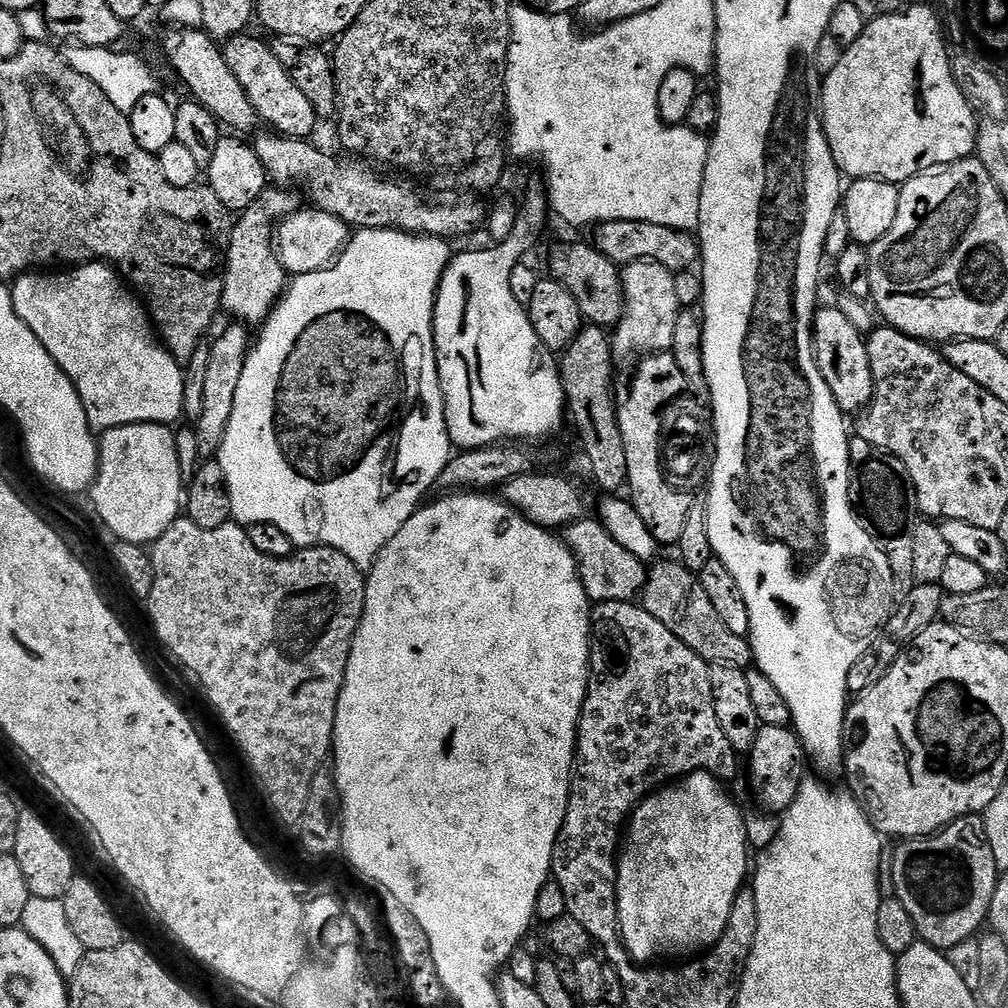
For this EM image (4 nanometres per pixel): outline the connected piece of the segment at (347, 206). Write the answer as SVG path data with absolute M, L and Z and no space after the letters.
M257 135L254 147L262 166L268 171L269 181L285 190L299 190L301 193L304 191L312 199L309 200L311 207L320 208L326 214L334 214L334 218L342 218L342 222L346 222L349 229L395 228L398 232L410 232L417 236L431 238L431 236L468 236L479 224L481 227L485 223L486 204L484 206L480 201L483 199L475 195L440 196L435 200L434 197L427 196L418 185L411 184L408 180L387 180L386 177L371 172L366 168L368 166L365 163L357 162L352 158L339 160L338 157L308 144L312 142L307 139L296 140L292 136L268 135L272 136Z

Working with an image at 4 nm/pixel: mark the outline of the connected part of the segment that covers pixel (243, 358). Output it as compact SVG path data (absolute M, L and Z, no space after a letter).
M232 322L229 325L217 340L211 341L212 349L210 363L206 369L202 414L194 421L198 434L198 450L204 458L215 457L226 438L226 426L230 426L230 414L234 414L234 394L238 394L238 382L242 378L242 370L246 366L250 351L249 329L240 322Z

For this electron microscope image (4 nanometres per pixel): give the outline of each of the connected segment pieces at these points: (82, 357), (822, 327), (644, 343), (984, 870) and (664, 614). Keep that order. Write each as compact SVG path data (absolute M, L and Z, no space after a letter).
M103 262L52 270L49 276L40 272L33 270L16 277L10 288L14 310L78 390L88 425L93 430L123 424L175 425L175 420L184 416L184 368L164 347L147 307L120 273Z
M817 307L812 323L812 349L818 362L818 370L822 370L822 378L826 378L826 386L830 386L830 394L834 394L841 412L856 414L867 408L872 400L872 371L868 345L862 333L854 330L850 318L846 318L840 308Z
M639 260L623 265L620 277L624 291L624 313L611 337L613 353L617 357L635 357L637 354L669 351L674 338L674 322L682 311L678 293L674 290L676 273L653 260Z
M983 815L963 816L931 836L908 838L897 844L892 856L893 893L906 906L917 937L941 950L956 948L975 937L979 928L985 927L1001 873L986 838Z
M679 559L662 560L647 569L644 586L638 597L646 614L658 618L658 622L662 622L662 626L666 626L666 630L678 638L678 642L686 642L686 646L690 646L690 650L694 650L694 654L698 654L698 658L702 658L709 666L725 664L747 669L753 663L751 643L724 625L722 617L710 603L706 590L702 590L699 575L691 572Z

